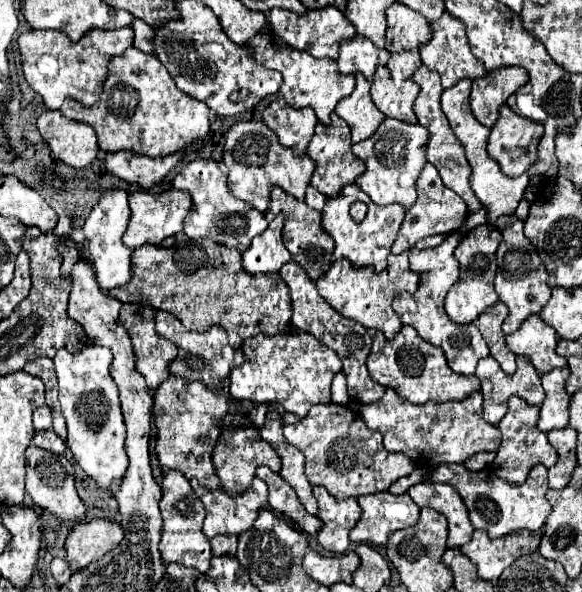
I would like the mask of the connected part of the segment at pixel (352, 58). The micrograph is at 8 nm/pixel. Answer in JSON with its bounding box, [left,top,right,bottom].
[337,35,389,81]

